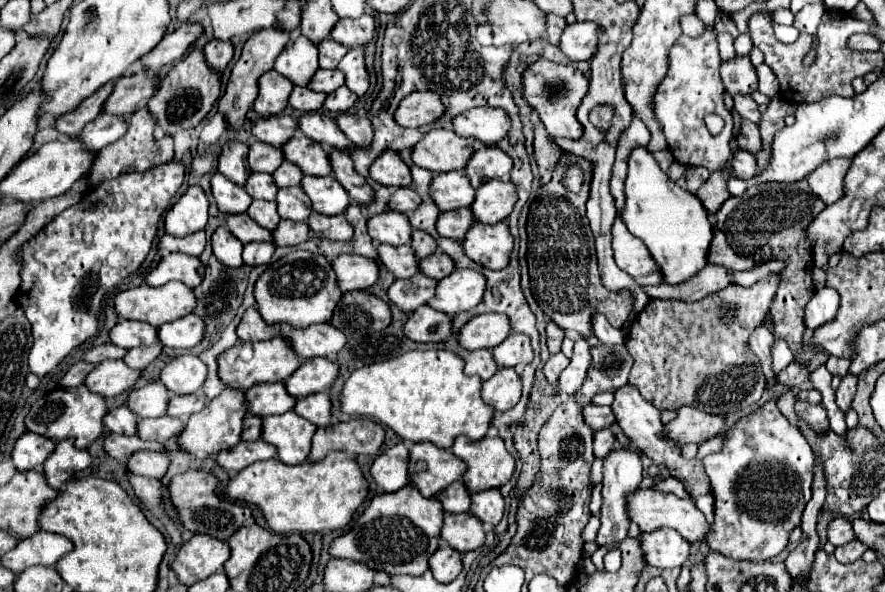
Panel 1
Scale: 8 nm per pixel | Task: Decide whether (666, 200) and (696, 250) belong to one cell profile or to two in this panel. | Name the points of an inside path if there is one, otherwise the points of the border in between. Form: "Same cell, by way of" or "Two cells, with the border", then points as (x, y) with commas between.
Same cell, by way of (681, 227)

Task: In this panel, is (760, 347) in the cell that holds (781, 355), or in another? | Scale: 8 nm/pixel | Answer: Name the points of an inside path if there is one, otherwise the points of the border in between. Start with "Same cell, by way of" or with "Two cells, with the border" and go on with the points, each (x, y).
Two cells, with the border (775, 336), (774, 342), (771, 346), (771, 368), (773, 369), (774, 377), (776, 378)

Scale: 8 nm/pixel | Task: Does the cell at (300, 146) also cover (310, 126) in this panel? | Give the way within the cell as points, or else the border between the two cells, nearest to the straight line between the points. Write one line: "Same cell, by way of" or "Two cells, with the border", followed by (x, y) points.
Two cells, with the border (298, 131), (302, 132), (303, 136), (309, 137), (312, 141), (316, 141), (316, 143), (319, 143), (325, 150), (328, 151)

